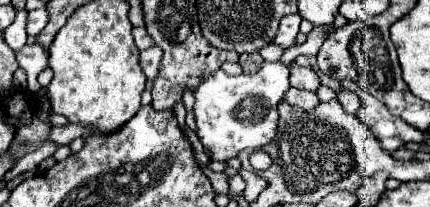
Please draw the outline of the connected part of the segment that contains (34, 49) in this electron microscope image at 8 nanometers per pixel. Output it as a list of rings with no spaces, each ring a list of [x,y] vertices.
[[[34,42],[34,44],[26,44],[22,50],[16,52],[16,60],[18,66],[28,74],[28,90],[30,92],[38,92],[40,84],[36,80],[36,76],[48,68],[48,52],[42,44]]]

